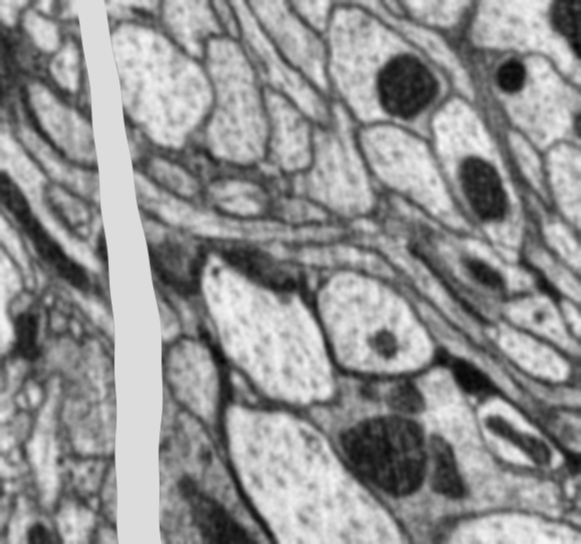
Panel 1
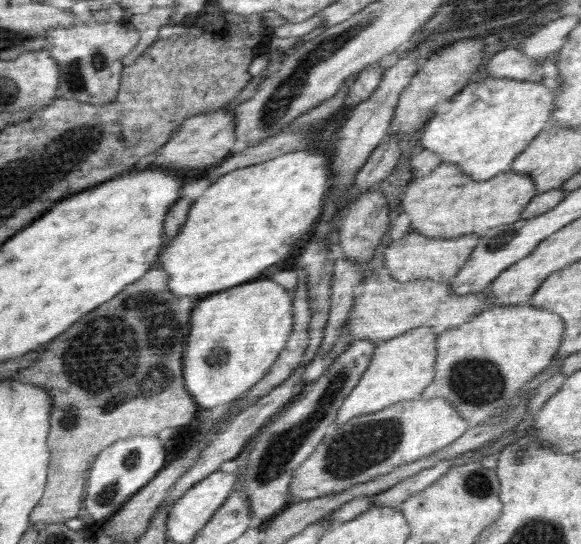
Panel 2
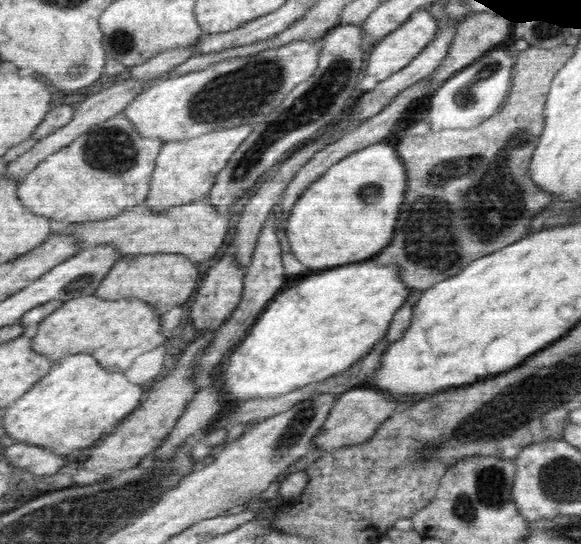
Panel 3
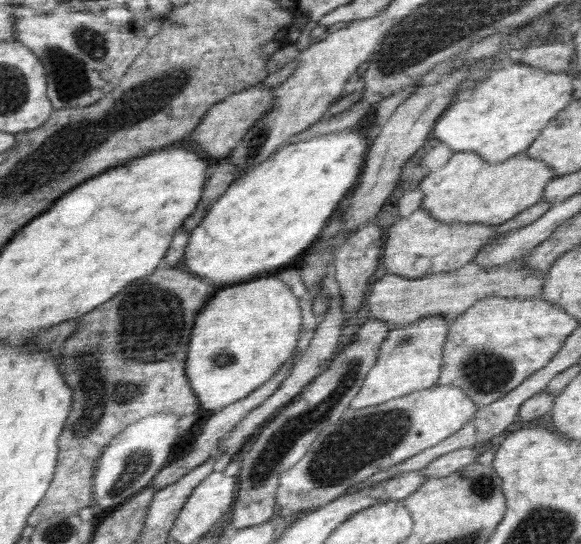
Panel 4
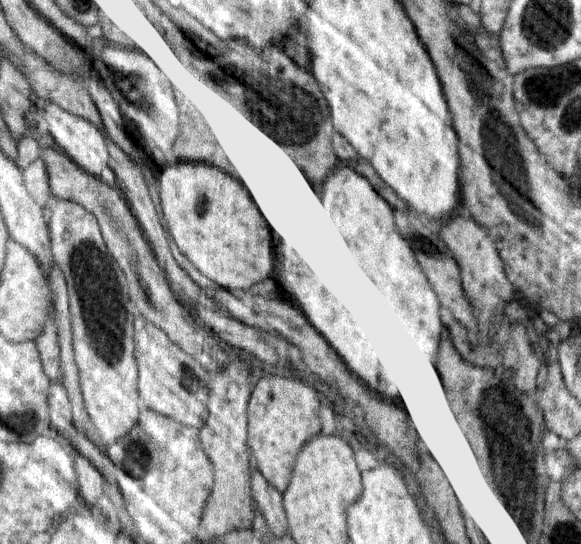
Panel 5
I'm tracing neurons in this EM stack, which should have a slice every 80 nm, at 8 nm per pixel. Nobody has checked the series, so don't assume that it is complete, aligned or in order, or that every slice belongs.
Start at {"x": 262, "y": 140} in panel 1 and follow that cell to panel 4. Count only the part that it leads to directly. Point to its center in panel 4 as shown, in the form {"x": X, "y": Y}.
{"x": 467, "y": 189}

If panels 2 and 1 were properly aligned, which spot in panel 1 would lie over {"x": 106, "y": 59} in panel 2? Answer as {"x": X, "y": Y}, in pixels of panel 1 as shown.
{"x": 61, "y": 467}

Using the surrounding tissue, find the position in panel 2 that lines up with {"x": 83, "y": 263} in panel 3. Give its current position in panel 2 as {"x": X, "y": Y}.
{"x": 498, "y": 262}

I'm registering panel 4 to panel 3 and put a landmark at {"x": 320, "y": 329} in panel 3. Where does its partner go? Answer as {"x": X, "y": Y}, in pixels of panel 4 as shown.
{"x": 256, "y": 218}

